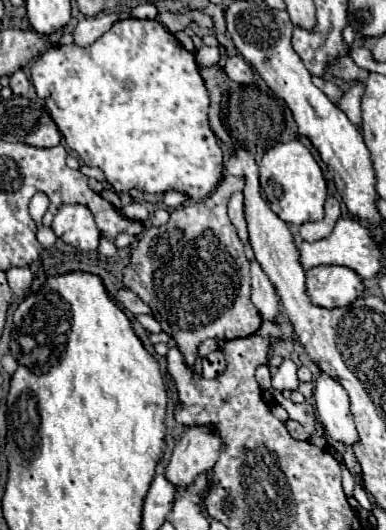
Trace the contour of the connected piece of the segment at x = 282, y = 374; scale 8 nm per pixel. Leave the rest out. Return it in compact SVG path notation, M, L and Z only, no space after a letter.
M283 360L283 364L279 366L277 374L273 376L273 388L277 388L279 392L289 388L289 390L297 390L299 380L297 380L297 366L293 360Z

